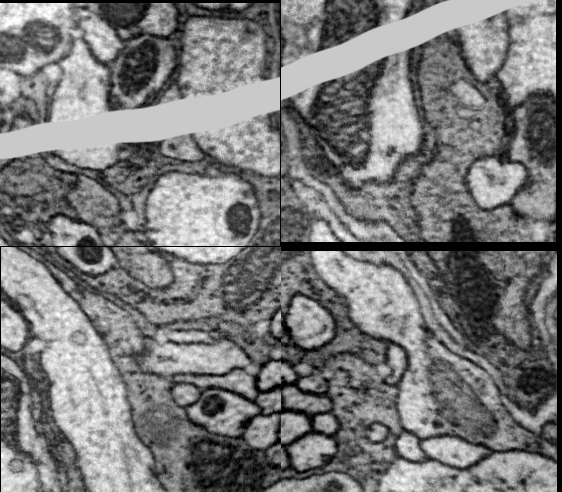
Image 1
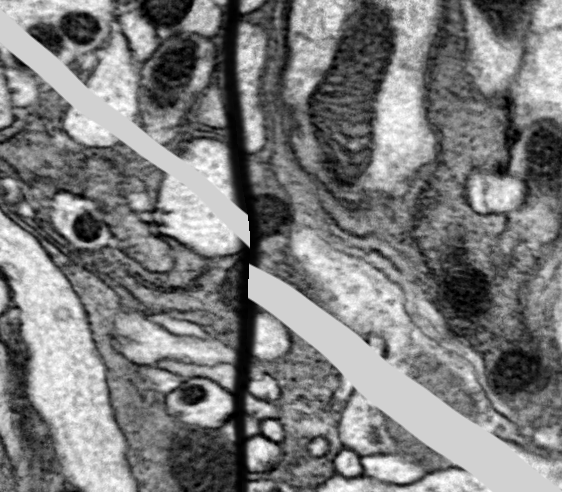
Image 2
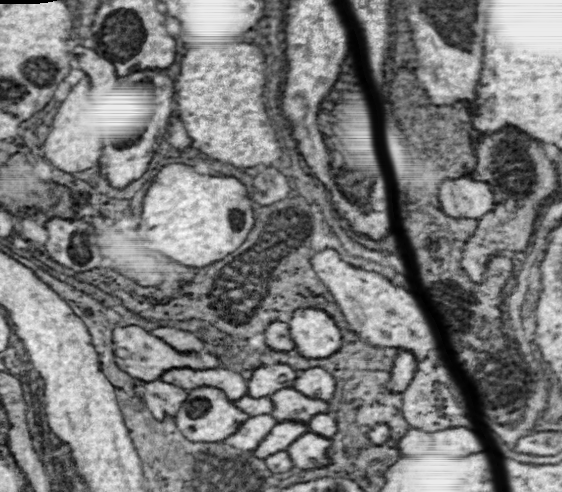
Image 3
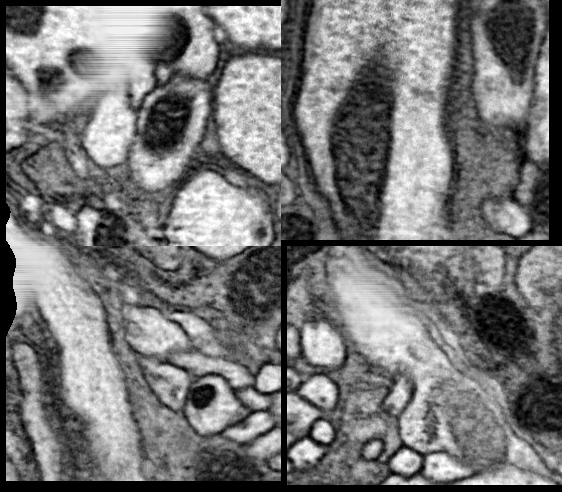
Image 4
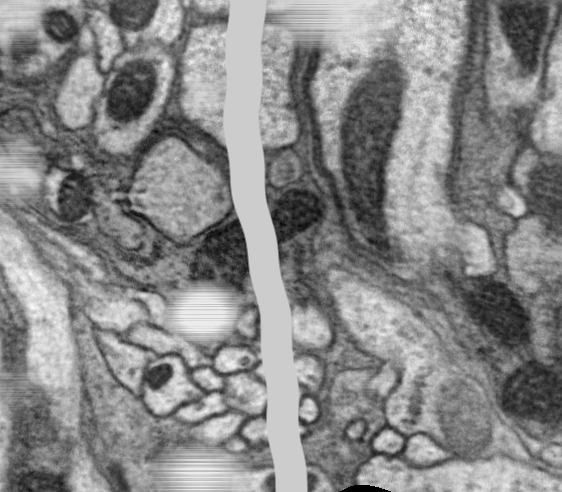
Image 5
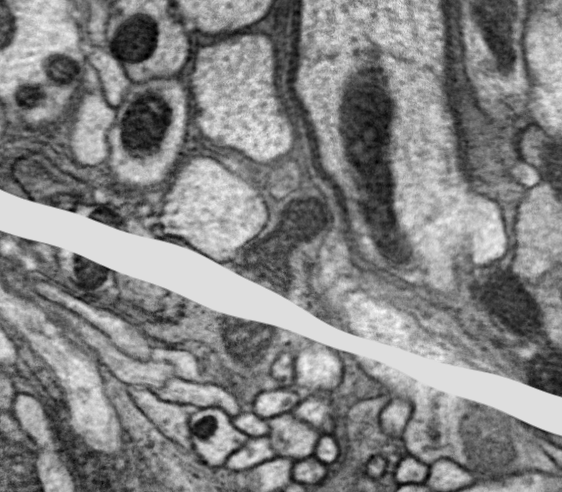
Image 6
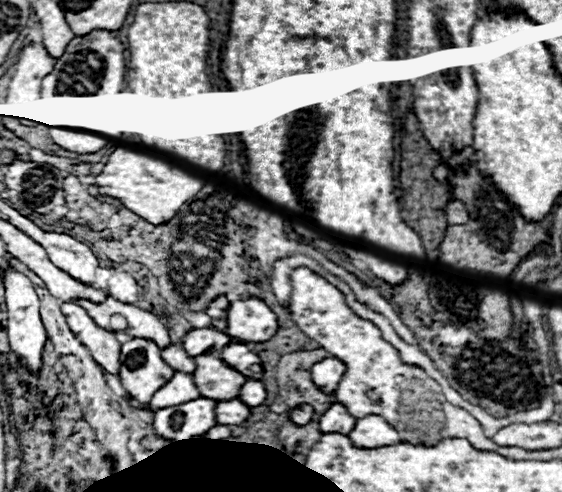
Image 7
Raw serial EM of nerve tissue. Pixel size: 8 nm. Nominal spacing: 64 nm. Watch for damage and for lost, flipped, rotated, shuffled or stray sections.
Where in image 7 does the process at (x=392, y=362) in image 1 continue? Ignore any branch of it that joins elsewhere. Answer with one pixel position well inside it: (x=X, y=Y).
(x=328, y=373)

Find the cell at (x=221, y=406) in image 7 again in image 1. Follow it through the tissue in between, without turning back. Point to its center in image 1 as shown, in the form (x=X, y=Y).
(x=315, y=450)

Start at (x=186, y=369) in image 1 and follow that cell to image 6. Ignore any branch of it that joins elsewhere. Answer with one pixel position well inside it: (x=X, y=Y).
(x=132, y=371)

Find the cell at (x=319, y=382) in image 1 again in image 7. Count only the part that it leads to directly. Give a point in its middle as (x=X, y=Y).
(x=237, y=355)

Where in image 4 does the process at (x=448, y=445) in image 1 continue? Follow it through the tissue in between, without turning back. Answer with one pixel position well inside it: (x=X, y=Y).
(x=440, y=468)

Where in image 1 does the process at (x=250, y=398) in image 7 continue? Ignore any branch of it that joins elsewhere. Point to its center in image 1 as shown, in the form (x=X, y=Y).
(x=327, y=424)

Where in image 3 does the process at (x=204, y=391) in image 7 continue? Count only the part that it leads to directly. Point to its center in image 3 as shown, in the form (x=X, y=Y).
(x=288, y=405)

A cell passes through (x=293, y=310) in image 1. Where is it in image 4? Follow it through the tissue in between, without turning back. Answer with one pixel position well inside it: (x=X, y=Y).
(x=322, y=346)

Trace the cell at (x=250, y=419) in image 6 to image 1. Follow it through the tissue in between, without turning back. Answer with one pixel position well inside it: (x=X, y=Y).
(x=272, y=401)

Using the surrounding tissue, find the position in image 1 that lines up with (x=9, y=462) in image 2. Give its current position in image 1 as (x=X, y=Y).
(x=43, y=486)

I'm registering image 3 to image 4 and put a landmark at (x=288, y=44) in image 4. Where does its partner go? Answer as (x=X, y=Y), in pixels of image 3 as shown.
(x=268, y=39)

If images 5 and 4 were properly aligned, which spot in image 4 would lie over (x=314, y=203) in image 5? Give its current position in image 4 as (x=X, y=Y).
(x=309, y=226)

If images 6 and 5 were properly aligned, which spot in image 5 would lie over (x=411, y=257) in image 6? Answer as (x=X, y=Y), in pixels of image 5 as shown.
(x=402, y=257)

